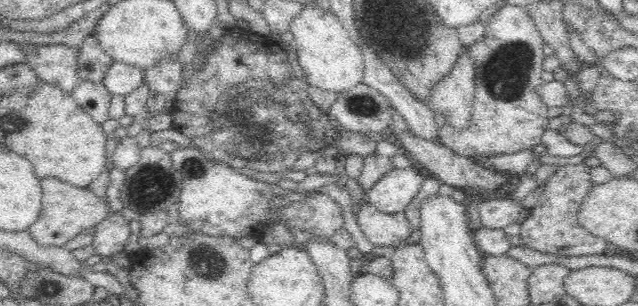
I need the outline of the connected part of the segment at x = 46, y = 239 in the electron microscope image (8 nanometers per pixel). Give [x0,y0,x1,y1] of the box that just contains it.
[27,179,111,247]

